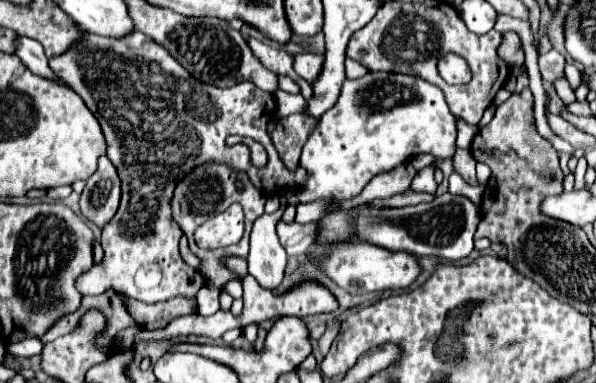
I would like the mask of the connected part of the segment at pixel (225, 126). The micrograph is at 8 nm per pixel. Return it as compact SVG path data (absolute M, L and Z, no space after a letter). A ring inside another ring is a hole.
M133 32L133 36L125 36L125 38L121 38L121 40L107 40L107 38L103 38L103 36L85 34L85 40L81 40L81 44L77 44L77 48L73 48L73 52L65 52L65 56L55 56L55 58L51 58L51 60L49 60L49 66L57 72L57 76L61 76L61 78L83 98L83 102L87 104L87 108L89 108L89 110L93 112L93 116L99 120L99 124L101 124L101 128L103 128L103 134L105 134L105 140L107 140L107 158L113 162L113 166L117 168L117 174L119 174L119 178L121 178L121 204L119 204L119 210L117 210L117 214L109 220L109 224L105 226L105 234L101 236L101 246L105 248L105 264L93 266L91 270L83 272L83 274L77 278L75 286L77 286L77 290L79 290L81 294L101 294L101 292L105 292L107 288L113 288L113 290L117 290L117 292L127 294L129 298L135 298L135 300L141 300L141 302L147 302L147 304L167 302L167 300L177 298L177 296L185 296L185 298L195 298L195 296L197 296L197 292L205 286L205 282L197 282L197 280L195 280L197 270L191 268L189 264L185 264L183 258L179 256L179 238L183 236L183 230L181 230L179 224L175 224L175 220L173 220L173 216L171 216L171 208L169 208L169 220L165 220L165 224L163 224L161 220L163 220L163 210L165 210L167 206L171 206L171 198L173 198L173 192L175 192L175 186L179 184L179 180L183 180L183 178L185 178L189 172L193 172L197 166L203 166L203 164L209 164L209 162L219 162L219 164L227 164L231 170L242 171L242 165L251 163L249 149L247 149L247 152L239 152L239 149L228 147L225 143L225 138L227 138L227 136L231 136L231 134L249 136L249 138L253 138L253 140L257 140L257 142L261 142L261 144L265 146L265 150L267 150L267 154L269 154L269 164L267 164L265 168L249 168L249 172L247 172L247 176L249 176L249 180L253 182L253 186L255 186L257 190L261 190L265 196L271 196L271 192L273 192L273 194L279 194L279 192L283 192L283 190L295 190L295 192L297 192L297 190L307 182L307 178L309 178L309 172L307 172L303 166L297 166L297 168L291 170L291 168L287 168L287 166L283 164L283 160L281 160L281 156L277 154L277 150L275 150L275 146L273 146L273 140L271 140L271 136L269 136L269 132L267 132L267 126L269 126L269 122L271 122L271 116L273 116L275 110L277 110L277 102L275 102L275 96L273 96L273 94L259 90L253 82L239 82L239 84L235 84L235 86L231 86L231 88L217 88L217 86L201 84L199 80L193 80L193 78L189 76L189 72L185 72L185 68L181 68L181 64L177 64L177 62L173 60L173 56L169 56L169 52L165 52L165 48L161 48L159 44L153 44L153 40L145 38L145 34L141 34L141 32ZM143 242L155 242L155 244L151 244L151 246L155 246L155 248L151 248L151 250L147 248L147 252L151 252L151 256L147 254L147 260L145 260L145 262L143 262Z

